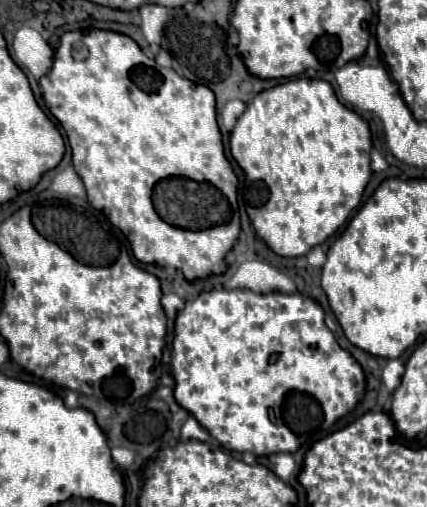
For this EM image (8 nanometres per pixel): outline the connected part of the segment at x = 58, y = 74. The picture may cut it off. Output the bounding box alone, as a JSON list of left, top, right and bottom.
[40,29,241,281]

